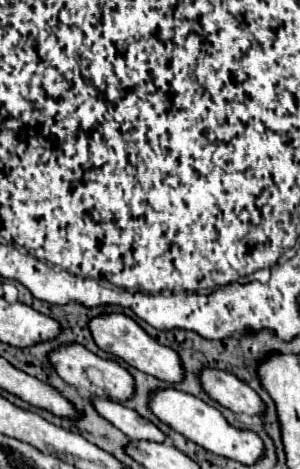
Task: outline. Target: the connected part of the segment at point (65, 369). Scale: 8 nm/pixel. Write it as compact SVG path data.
M78 343L68 345L68 347L60 347L60 349L52 351L50 363L54 365L54 369L58 371L58 375L66 383L74 385L76 389L88 391L90 395L106 397L106 399L112 399L112 401L128 401L128 399L134 397L136 383L134 383L134 377L130 375L128 369L124 369L114 359L102 359L102 357L94 355L92 351L88 351L86 347L82 347Z

